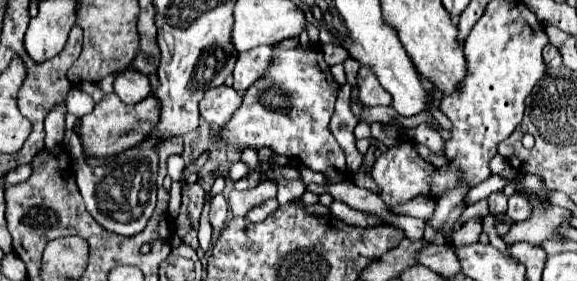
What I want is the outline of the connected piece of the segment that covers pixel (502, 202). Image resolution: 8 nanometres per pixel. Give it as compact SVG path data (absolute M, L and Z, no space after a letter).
M503 191L491 193L487 201L489 201L489 209L491 209L493 215L501 215L501 213L505 213L505 209L507 209L507 195L505 195Z

